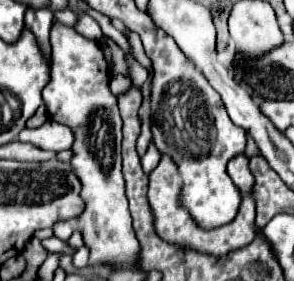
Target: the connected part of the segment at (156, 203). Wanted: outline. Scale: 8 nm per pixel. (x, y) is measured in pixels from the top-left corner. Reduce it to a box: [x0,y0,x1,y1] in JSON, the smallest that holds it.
[148,155,256,255]

